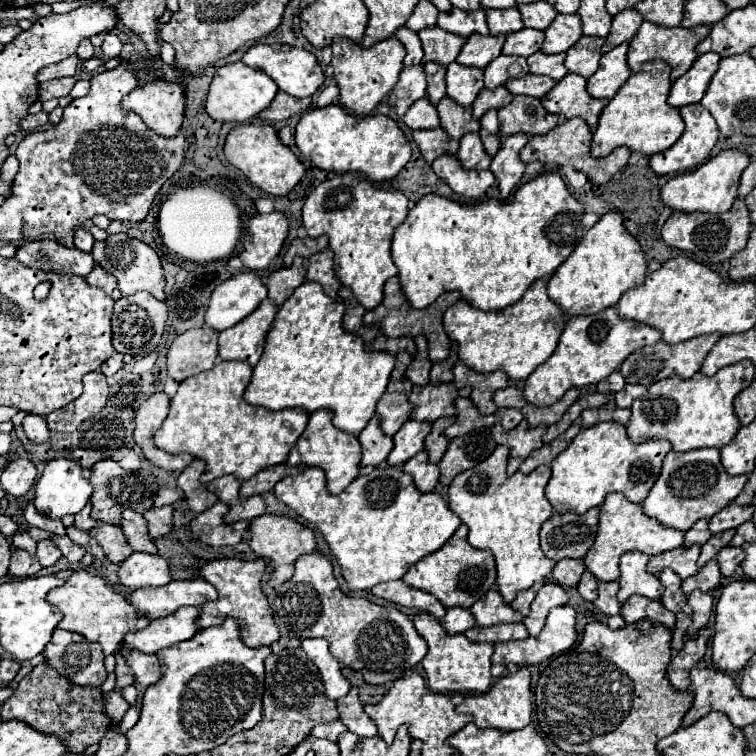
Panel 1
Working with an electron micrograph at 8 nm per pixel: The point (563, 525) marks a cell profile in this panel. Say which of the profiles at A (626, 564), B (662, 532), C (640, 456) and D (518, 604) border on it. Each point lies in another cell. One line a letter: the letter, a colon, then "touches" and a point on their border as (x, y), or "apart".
A: apart
B: touches (596, 533)
C: touches (576, 513)
D: apart

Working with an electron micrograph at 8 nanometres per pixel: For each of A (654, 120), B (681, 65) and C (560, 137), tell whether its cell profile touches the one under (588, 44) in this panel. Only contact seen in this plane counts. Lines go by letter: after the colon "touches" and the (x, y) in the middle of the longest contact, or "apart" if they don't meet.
A: apart
B: apart
C: apart

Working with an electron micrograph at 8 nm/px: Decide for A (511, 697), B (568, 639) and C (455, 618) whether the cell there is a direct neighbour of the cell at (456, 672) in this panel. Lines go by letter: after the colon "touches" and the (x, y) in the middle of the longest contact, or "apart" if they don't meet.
A: touches (485, 691)
B: touches (492, 654)
C: touches (446, 630)

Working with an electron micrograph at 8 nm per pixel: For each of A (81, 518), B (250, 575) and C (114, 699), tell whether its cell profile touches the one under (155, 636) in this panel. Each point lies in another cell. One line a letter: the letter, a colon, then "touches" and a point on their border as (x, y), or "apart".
A: apart
B: touches (197, 617)
C: apart

